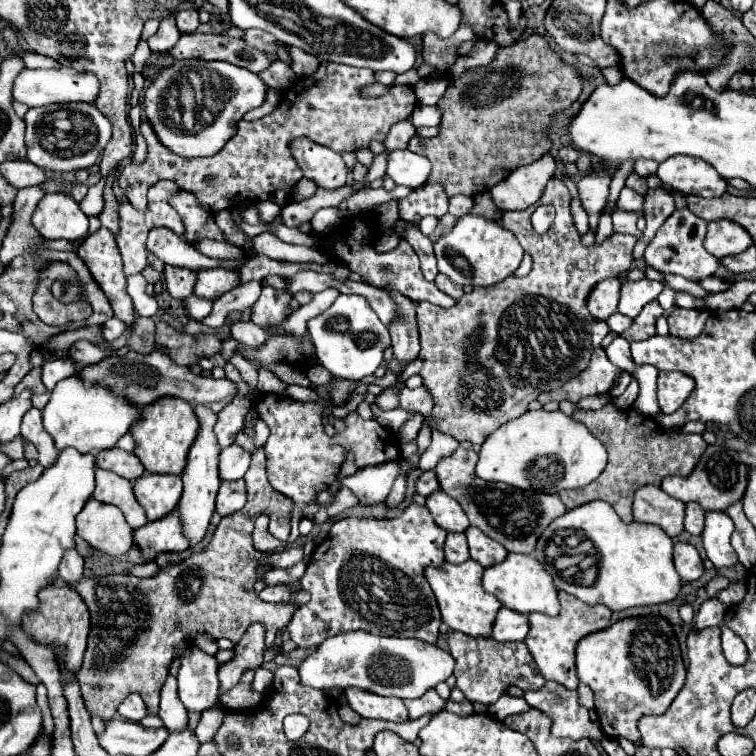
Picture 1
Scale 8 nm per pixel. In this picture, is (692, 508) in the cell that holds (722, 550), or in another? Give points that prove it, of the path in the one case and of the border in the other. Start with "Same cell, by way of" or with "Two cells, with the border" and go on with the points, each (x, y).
Two cells, with the border (701, 536), (702, 532), (704, 531), (705, 517), (707, 513)

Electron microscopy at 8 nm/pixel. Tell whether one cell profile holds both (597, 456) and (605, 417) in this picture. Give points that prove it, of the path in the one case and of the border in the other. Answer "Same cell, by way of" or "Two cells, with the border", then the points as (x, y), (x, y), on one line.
Two cells, with the border (591, 483), (597, 480), (598, 476), (606, 469), (608, 451), (602, 442), (588, 430), (588, 427), (577, 420)

